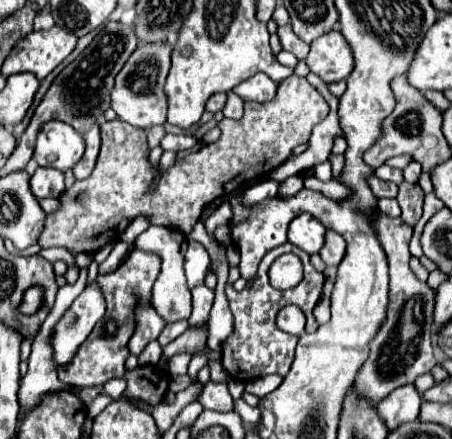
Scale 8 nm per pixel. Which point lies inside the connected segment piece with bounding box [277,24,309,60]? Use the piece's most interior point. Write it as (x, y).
(290, 42)

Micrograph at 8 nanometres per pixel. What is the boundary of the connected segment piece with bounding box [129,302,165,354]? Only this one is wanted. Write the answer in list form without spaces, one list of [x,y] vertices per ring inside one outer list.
[[[137,302],[135,306],[135,332],[129,340],[129,350],[133,354],[139,354],[147,342],[155,340],[159,332],[163,330],[165,320],[153,310],[149,302]]]

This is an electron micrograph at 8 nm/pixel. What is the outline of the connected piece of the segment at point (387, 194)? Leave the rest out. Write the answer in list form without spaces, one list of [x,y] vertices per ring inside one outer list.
[[[371,176],[369,178],[369,186],[371,186],[371,190],[373,190],[373,194],[377,198],[395,198],[397,196],[397,190],[399,190],[397,184],[385,182],[385,180],[377,178],[377,176]]]

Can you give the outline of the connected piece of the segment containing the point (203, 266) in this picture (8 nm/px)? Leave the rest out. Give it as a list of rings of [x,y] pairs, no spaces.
[[[188,240],[188,249],[185,253],[185,275],[187,286],[195,288],[205,282],[209,266],[209,254],[205,252],[203,245],[194,240]]]

